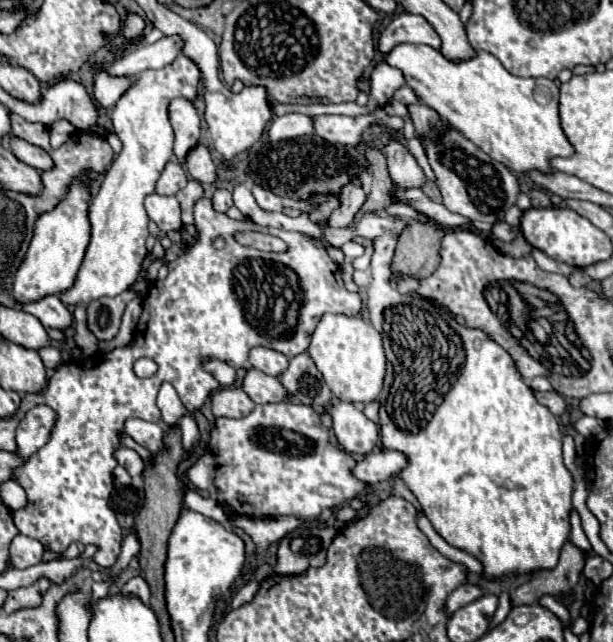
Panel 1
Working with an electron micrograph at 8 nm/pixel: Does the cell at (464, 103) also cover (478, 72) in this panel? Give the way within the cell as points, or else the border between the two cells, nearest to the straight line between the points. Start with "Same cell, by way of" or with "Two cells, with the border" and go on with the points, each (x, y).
Same cell, by way of (454, 80)

